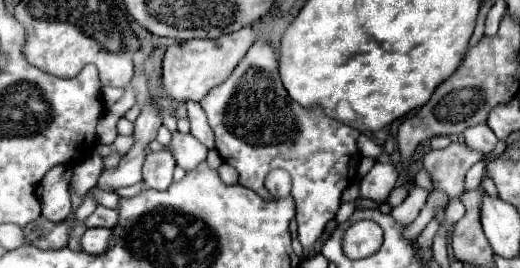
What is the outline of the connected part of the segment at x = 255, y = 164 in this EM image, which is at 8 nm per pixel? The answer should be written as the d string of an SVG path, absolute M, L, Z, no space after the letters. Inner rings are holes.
M258 40L252 44L252 48L246 52L242 62L234 68L230 78L212 88L204 98L202 98L202 108L208 116L208 124L214 132L216 140L216 150L220 158L234 166L238 170L238 184L246 186L254 192L258 192L266 201L271 200L271 196L264 188L264 178L270 170L274 168L284 168L292 176L292 198L296 200L296 222L298 222L298 240L304 250L310 250L314 242L322 236L326 222L332 220L338 212L340 206L340 194L342 190L350 184L350 180L356 176L356 168L362 160L356 140L360 136L358 130L340 124L338 120L332 120L328 116L322 116L320 108L306 110L292 102L292 98L286 94L280 76L278 76L278 62L274 56L274 50L266 40Z

